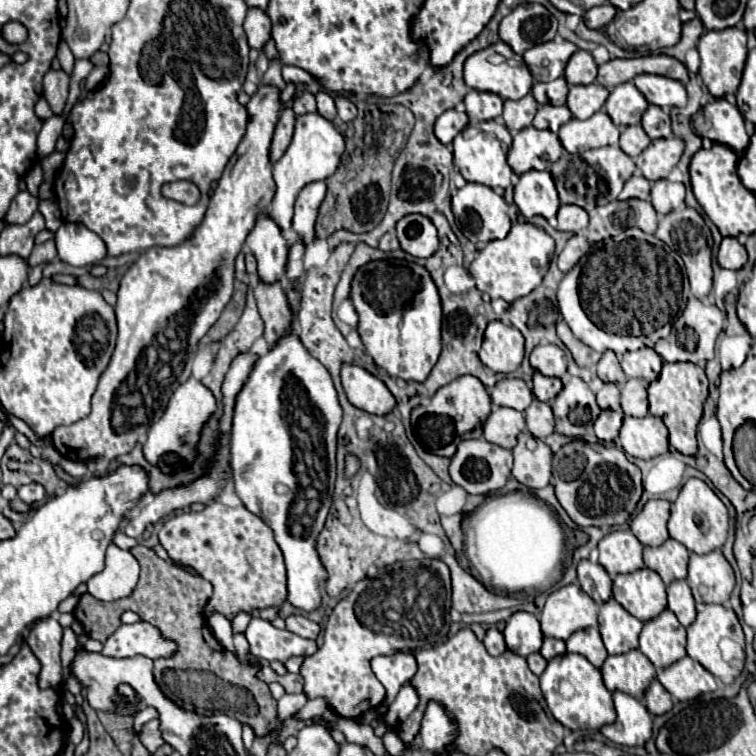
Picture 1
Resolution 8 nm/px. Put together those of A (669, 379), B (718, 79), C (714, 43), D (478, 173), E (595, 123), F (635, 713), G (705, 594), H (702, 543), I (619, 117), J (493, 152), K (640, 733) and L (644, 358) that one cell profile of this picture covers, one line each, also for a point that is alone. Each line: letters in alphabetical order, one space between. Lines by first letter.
A
B C
D J
E
F K
G
H
I
L

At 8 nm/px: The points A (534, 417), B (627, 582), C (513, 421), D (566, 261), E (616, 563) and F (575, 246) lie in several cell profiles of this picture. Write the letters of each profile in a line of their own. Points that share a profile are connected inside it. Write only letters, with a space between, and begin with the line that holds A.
A
B
C
D F
E

